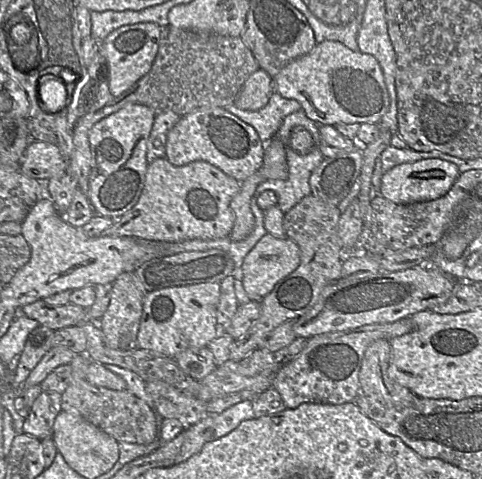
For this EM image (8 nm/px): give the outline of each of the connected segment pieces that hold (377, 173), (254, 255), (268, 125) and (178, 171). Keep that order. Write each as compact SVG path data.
M392 146L387 147L376 160L372 173L371 188L369 193L370 201L379 195L382 176L392 168L421 160L439 159L448 161L448 154L439 151L418 152L410 148L399 149Z
M266 233L245 256L240 267L243 288L252 301L260 301L272 291L274 286L300 264L300 251L297 244L288 239L280 239Z
M273 92L268 103L260 110L247 111L234 105L224 107L228 112L252 126L261 141L268 143L279 130L286 116L301 110L299 102Z
M165 157L158 158L148 165L146 175L145 175L144 187L136 205L127 213L125 213L123 216L119 218L111 218L115 221L115 223L111 227L103 231L100 234L100 236L132 237L132 238L135 238L136 240L147 240L147 241L155 241L155 242L169 242L169 243L180 243L183 241L195 240L195 239L209 240L209 239L219 239L219 238L229 237L229 234L234 224L234 214L232 209L230 208L230 203L234 198L234 196L238 193L239 188L240 188L239 181L228 176L222 170L220 170L219 168L213 166L208 162L194 161L187 165L174 166Z

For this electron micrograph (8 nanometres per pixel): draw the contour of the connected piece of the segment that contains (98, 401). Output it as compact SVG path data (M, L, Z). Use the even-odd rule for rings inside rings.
M76 355L70 363L72 376L69 386L61 394L62 411L79 413L118 443L147 445L157 439L157 421L150 407L127 389L116 391L91 385L86 378L91 363L94 362L87 355Z

